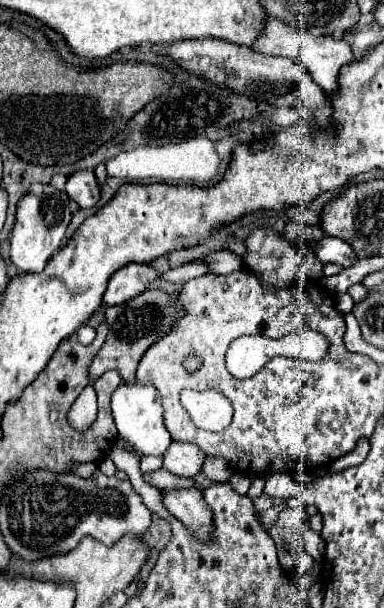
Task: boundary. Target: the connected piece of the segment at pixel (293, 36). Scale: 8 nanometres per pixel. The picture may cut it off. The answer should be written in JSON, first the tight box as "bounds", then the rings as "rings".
{"bounds":[252,16,352,94],"rings":[[[266,16],[264,20],[264,28],[260,32],[260,36],[252,42],[254,52],[262,52],[262,54],[274,54],[274,56],[286,56],[292,58],[294,62],[302,64],[312,80],[326,92],[326,94],[334,94],[338,90],[338,72],[344,64],[352,62],[352,48],[348,46],[346,40],[342,38],[334,38],[334,36],[314,36],[310,32],[298,30],[298,28],[290,28],[284,22],[280,22],[274,16]]]}

